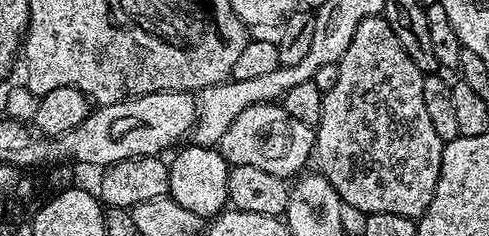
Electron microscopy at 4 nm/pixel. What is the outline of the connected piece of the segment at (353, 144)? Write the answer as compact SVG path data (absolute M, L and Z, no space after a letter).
M384 16L367 17L362 19L362 23L358 23L354 37L350 39L350 47L346 47L346 55L342 55L342 59L338 62L338 79L335 81L334 87L330 87L330 91L324 94L322 115L319 123L314 127L316 131L315 164L320 164L319 172L332 184L334 191L340 196L341 202L349 210L357 209L360 215L389 213L390 215L419 219L430 207L430 199L434 199L434 191L438 187L438 175L442 167L442 151L446 143L438 135L438 131L434 131L434 126L430 124L430 114L426 112L426 103L422 99L424 79L425 74L420 72L414 59L410 59L410 55L406 55L402 43L398 43L394 31L390 31L390 23L386 23Z

